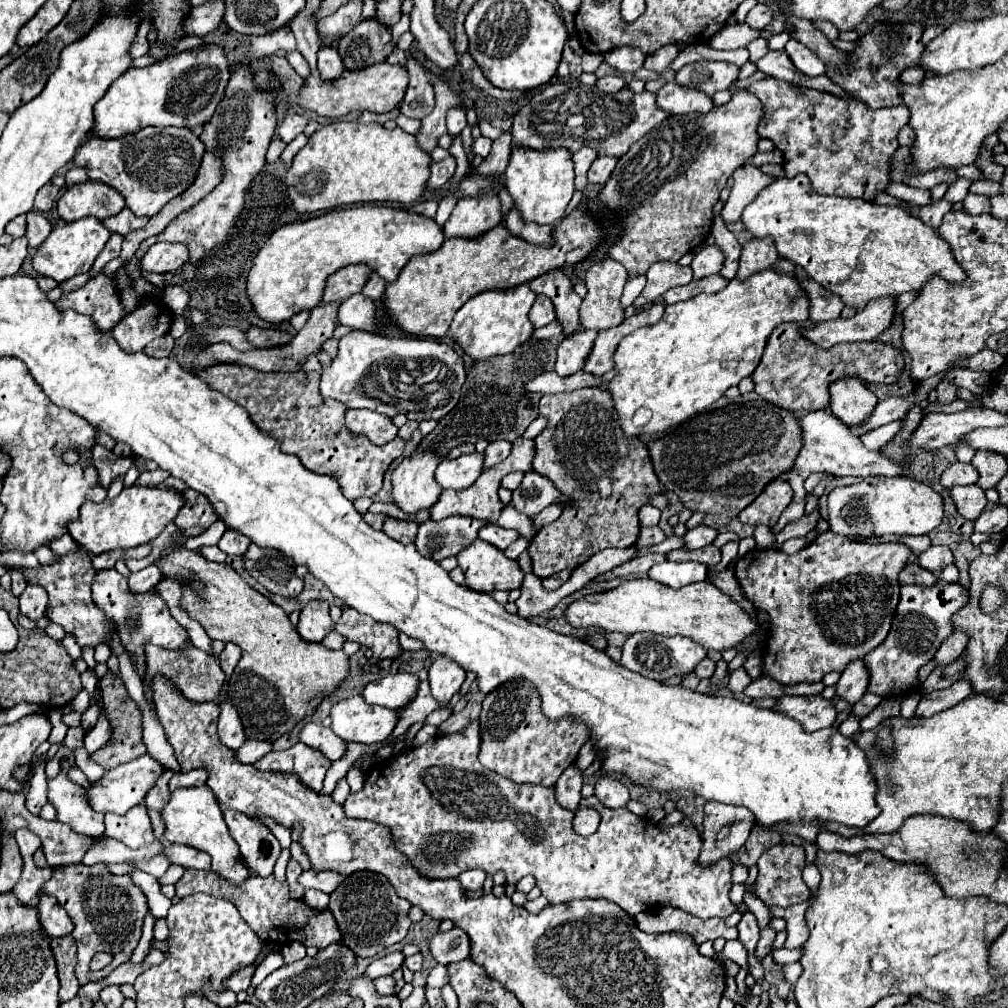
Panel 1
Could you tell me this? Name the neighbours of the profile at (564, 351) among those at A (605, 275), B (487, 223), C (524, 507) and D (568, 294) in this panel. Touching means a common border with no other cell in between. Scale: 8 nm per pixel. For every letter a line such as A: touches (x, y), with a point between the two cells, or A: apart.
A: touches (589, 329)
B: apart
C: apart
D: touches (572, 332)

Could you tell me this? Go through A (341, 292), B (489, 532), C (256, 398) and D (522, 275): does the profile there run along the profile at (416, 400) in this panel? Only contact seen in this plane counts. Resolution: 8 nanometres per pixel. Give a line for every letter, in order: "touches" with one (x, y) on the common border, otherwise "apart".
A: apart
B: apart
C: touches (328, 397)
D: touches (427, 337)

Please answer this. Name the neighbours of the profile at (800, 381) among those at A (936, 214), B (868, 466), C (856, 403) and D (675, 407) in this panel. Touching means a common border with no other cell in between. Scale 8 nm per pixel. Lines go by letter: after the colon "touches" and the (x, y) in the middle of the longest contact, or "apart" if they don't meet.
A: apart
B: touches (810, 410)
C: touches (835, 381)
D: touches (767, 339)

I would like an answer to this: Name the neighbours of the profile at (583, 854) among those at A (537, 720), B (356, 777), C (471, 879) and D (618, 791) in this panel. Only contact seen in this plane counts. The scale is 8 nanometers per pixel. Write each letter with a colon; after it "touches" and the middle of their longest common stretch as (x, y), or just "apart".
A: touches (498, 772)
B: touches (362, 786)
C: touches (472, 868)
D: touches (607, 806)

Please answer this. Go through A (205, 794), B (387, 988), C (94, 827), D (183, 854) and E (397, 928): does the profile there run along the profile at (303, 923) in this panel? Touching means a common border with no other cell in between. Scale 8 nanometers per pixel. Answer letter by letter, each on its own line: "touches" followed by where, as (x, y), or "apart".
A: touches (233, 885)
B: apart
C: apart
D: touches (197, 868)
E: touches (335, 922)

